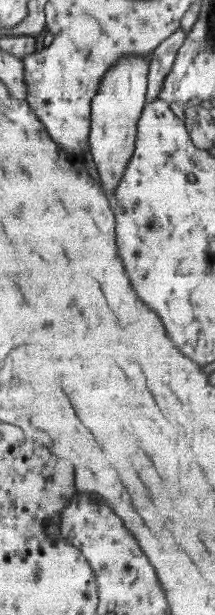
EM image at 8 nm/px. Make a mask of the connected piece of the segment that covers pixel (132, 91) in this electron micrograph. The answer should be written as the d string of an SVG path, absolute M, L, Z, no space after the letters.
M150 54L146 57L133 55L120 59L100 81L98 95L92 102L92 129L89 139L91 154L101 185L109 199L114 201L117 201L117 189L136 152L139 121L147 105L150 70Z

